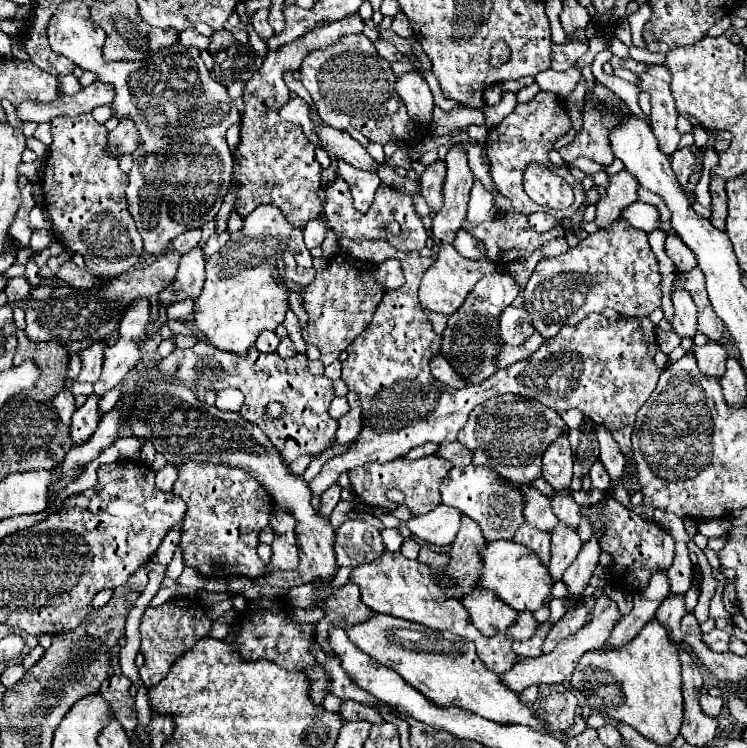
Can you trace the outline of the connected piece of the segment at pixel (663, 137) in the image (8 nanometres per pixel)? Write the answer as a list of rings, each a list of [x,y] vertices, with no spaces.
[[[645,64],[637,88],[651,98],[651,128],[659,140],[661,152],[671,156],[677,150],[681,134],[677,132],[677,108],[671,92],[671,72],[667,64]]]

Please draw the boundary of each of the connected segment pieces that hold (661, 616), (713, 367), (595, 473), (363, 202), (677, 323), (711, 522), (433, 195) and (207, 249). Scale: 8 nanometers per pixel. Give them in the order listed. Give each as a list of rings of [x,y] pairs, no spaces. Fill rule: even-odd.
[[[683,594],[677,596],[667,596],[661,604],[661,608],[657,610],[657,620],[669,630],[669,638],[671,640],[683,640],[681,638],[681,630],[679,630],[679,622],[681,618],[687,614],[685,610],[685,600]]]
[[[707,340],[703,346],[695,346],[693,354],[697,358],[697,366],[701,372],[707,376],[721,378],[725,372],[725,362],[727,362],[727,348],[725,344],[717,340]]]
[[[595,460],[595,464],[591,466],[591,470],[589,470],[589,478],[591,478],[591,482],[593,482],[593,488],[597,488],[597,490],[605,492],[605,490],[609,488],[611,478],[609,478],[609,474],[605,472],[605,466],[603,466],[599,460]]]
[[[339,160],[337,176],[343,178],[349,184],[355,208],[359,212],[367,212],[371,208],[371,204],[373,204],[373,194],[375,194],[375,190],[381,184],[377,172],[361,170],[361,168],[355,168],[355,166],[345,164],[343,160]]]
[[[673,286],[671,288],[673,302],[673,330],[679,336],[695,336],[697,332],[697,308],[687,290]]]
[[[707,518],[701,520],[699,532],[707,538],[719,538],[731,530],[731,520],[729,518]]]
[[[441,160],[427,164],[427,170],[421,174],[421,194],[427,200],[431,212],[437,212],[443,204],[443,180],[445,180],[447,168]]]
[[[225,232],[225,234],[213,234],[207,242],[205,242],[205,246],[203,246],[203,252],[205,252],[205,256],[209,258],[211,254],[215,254],[221,246],[225,246],[225,242],[229,240],[229,232]]]

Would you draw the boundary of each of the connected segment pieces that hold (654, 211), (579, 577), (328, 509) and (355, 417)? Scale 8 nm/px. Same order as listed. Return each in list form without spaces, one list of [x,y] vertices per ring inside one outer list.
[[[633,202],[629,204],[629,208],[625,208],[625,212],[621,214],[631,226],[643,230],[643,232],[651,232],[655,228],[659,228],[661,220],[659,220],[659,208],[653,204],[643,204],[643,202]]]
[[[601,530],[593,532],[591,540],[587,540],[581,546],[579,556],[575,558],[575,562],[565,570],[565,584],[569,586],[569,596],[579,596],[583,592],[583,588],[589,584],[589,578],[599,562],[599,554],[601,554],[601,546],[599,546],[599,538],[603,536]]]
[[[333,484],[329,490],[325,490],[321,494],[321,508],[319,508],[319,514],[323,518],[329,518],[329,514],[333,512],[333,508],[337,506],[337,502],[341,500],[341,486],[339,484]]]
[[[349,392],[347,400],[349,400],[351,408],[343,418],[339,418],[339,428],[337,428],[333,446],[351,442],[353,438],[357,438],[357,432],[361,430],[361,402],[359,402],[359,396],[355,392]]]

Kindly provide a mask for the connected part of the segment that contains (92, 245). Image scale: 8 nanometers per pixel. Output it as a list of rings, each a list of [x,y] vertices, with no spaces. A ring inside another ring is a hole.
[[[91,114],[81,116],[55,116],[51,120],[53,144],[51,154],[45,164],[43,174],[43,204],[47,208],[51,230],[55,238],[71,252],[79,252],[85,258],[87,268],[103,278],[115,278],[121,272],[133,270],[143,254],[143,240],[135,228],[135,220],[129,214],[129,202],[125,198],[125,188],[129,176],[119,168],[119,158],[109,152],[107,130],[103,124],[95,122]]]

